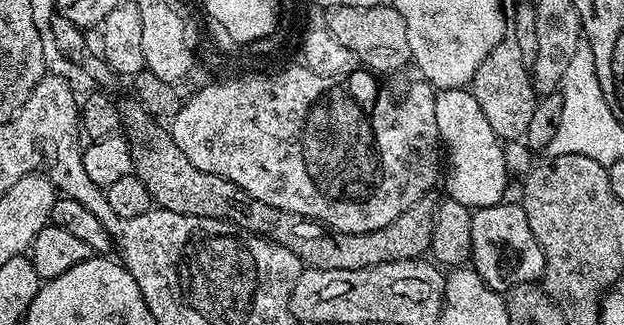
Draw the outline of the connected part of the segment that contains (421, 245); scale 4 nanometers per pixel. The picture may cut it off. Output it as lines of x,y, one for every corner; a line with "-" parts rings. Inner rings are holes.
138,101
122,103
121,126
125,131
133,172
141,180
141,184
149,188
151,201
158,209
231,222
240,231
258,234
268,242
289,248
289,252
303,261
304,267
313,270
373,268
377,264
422,258
431,249
437,209
434,197
417,200
413,208
405,208
405,212
401,212
401,216
397,216
393,224
385,224
385,228
373,228
373,232
334,234
321,222
302,218
281,208
273,208
273,204
265,204
249,196
249,192
237,188
237,184
221,176
201,172
201,168
196,168
189,161
189,156
185,156
181,148
177,148
170,129
162,121
152,117

